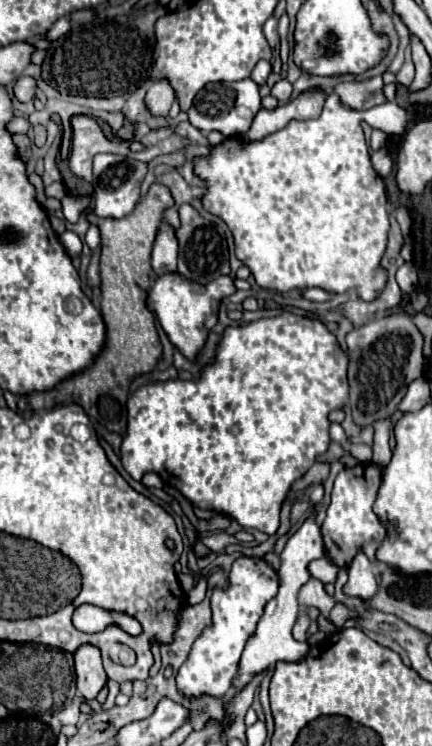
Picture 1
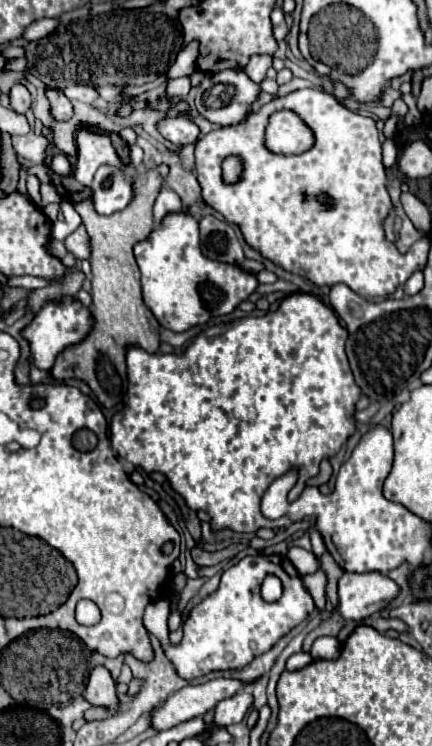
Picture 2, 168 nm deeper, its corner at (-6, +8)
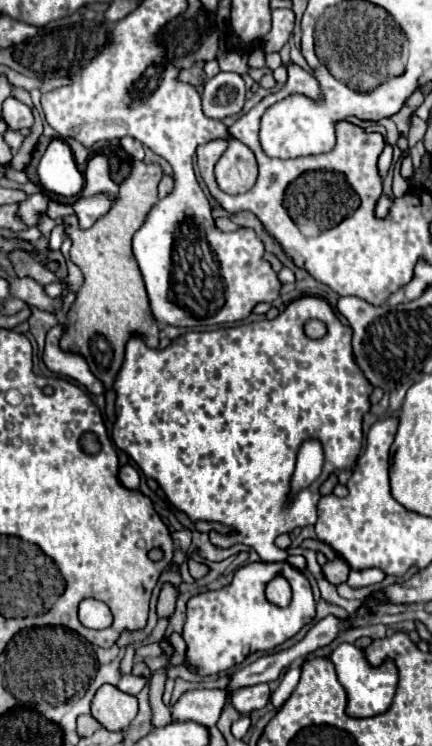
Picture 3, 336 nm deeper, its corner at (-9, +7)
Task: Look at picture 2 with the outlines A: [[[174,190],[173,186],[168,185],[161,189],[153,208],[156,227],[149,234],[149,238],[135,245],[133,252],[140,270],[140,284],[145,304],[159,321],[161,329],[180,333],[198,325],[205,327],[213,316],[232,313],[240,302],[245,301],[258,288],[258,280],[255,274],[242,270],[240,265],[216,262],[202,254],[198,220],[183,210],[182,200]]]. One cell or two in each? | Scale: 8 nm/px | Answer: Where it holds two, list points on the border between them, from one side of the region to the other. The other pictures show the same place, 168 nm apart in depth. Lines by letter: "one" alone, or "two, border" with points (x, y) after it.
A: two, border (182, 210), (169, 213), (156, 226)

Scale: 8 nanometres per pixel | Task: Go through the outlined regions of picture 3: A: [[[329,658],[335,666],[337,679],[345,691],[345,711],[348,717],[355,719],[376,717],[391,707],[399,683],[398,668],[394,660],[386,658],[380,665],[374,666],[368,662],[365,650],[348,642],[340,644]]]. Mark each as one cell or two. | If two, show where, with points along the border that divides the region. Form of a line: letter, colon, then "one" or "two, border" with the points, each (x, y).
A: one

